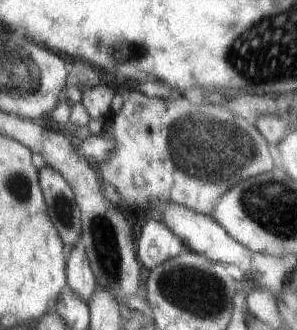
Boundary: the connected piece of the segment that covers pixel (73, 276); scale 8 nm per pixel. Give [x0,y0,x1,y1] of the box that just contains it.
[68,246,100,304]

